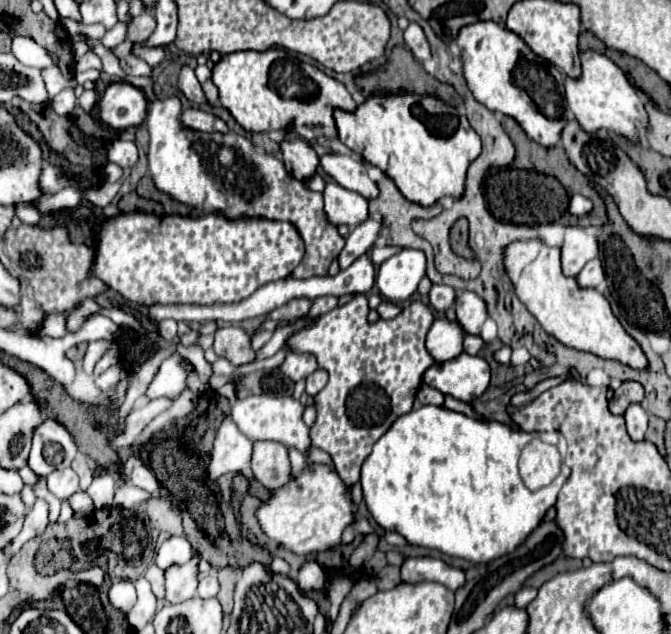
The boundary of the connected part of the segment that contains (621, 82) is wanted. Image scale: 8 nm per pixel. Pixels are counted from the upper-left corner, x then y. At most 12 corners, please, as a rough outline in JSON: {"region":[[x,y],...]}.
{"region":[[581,53],[565,97],[583,131],[637,143],[649,119],[611,59]]}

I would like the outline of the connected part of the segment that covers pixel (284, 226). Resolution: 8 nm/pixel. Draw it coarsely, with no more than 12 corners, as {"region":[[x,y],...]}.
{"region":[[121,213],[95,277],[139,305],[239,303],[305,245],[287,221]]}

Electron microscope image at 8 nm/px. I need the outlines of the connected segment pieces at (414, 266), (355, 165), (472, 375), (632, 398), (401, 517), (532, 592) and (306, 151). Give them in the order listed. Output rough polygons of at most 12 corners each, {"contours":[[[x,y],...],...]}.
{"contours":[[[403,249],[381,263],[375,285],[405,301],[425,277],[425,255]],[[323,155],[321,167],[341,187],[375,199],[363,159]],[[477,355],[435,363],[423,383],[471,403],[489,387]],[[627,381],[609,401],[613,415],[623,415],[631,403],[641,403],[643,387]],[[437,405],[361,467],[377,525],[471,563],[555,505],[517,475],[537,437]],[[524,587],[515,596],[515,604],[525,608],[535,599],[538,589]],[[281,141],[287,173],[309,181],[319,157],[309,143]]]}

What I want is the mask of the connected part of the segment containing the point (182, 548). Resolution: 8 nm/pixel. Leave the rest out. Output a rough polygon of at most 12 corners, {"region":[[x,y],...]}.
{"region":[[171,537],[159,547],[155,563],[169,569],[183,565],[195,551],[185,537]]}

